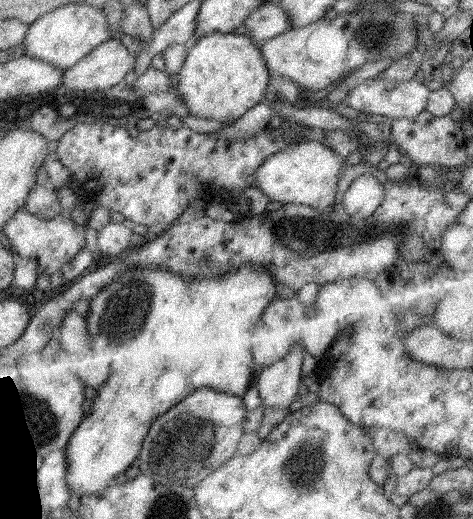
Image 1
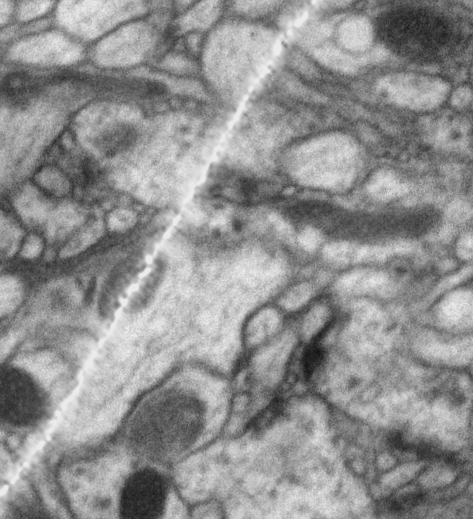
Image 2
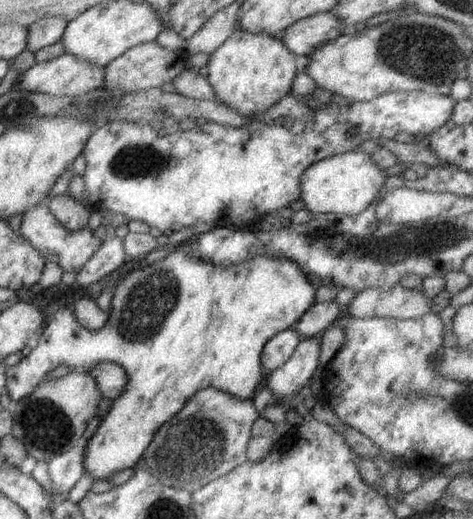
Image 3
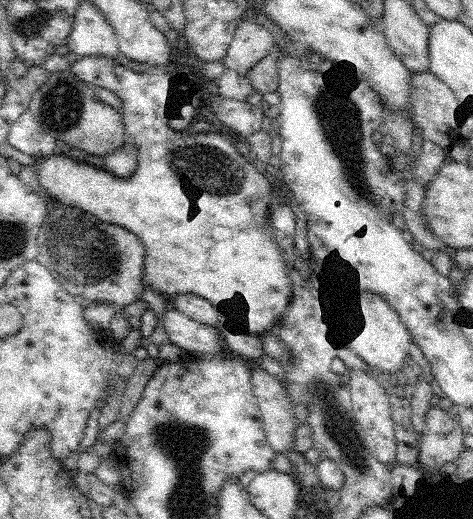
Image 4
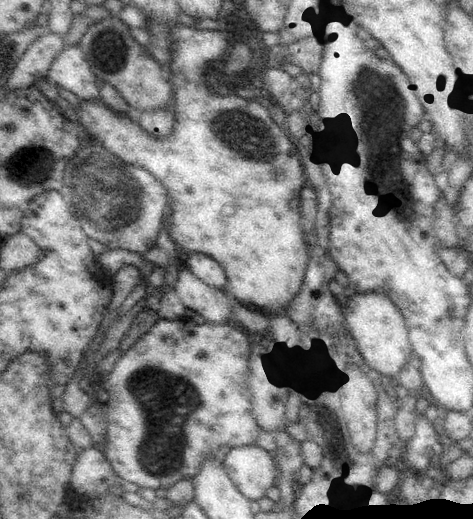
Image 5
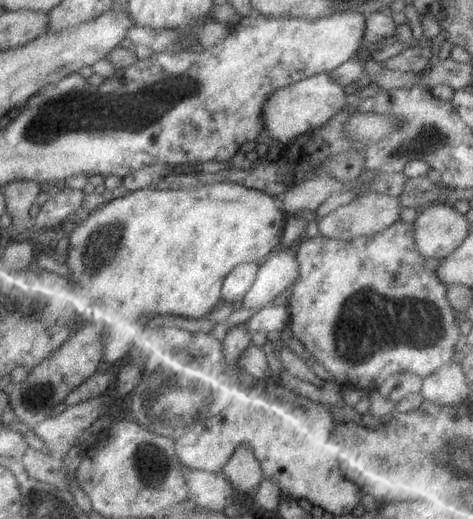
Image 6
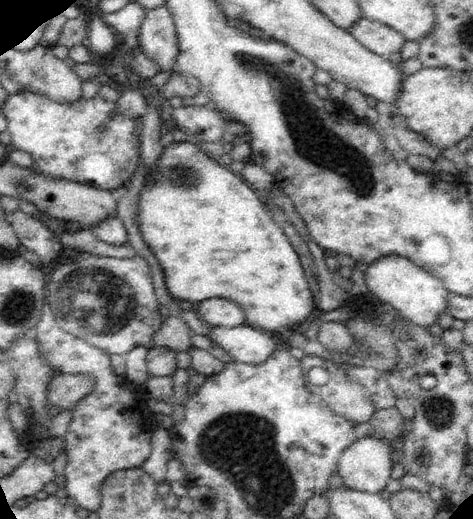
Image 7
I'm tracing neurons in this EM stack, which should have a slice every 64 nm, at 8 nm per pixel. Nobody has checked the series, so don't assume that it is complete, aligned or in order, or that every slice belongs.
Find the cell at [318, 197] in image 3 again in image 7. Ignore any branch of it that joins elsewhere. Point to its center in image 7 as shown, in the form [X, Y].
[416, 296]

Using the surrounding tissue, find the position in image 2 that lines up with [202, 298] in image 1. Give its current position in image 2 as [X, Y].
[211, 277]

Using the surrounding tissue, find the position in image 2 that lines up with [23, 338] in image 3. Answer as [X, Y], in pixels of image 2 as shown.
[3, 309]

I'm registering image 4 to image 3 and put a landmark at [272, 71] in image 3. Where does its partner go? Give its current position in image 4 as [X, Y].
[462, 228]

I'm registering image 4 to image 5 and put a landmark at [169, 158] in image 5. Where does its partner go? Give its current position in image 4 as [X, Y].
[141, 205]

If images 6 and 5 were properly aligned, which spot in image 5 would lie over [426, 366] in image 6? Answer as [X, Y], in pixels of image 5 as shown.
[116, 454]

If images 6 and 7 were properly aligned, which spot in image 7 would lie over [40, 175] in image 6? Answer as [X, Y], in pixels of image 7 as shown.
[211, 88]

